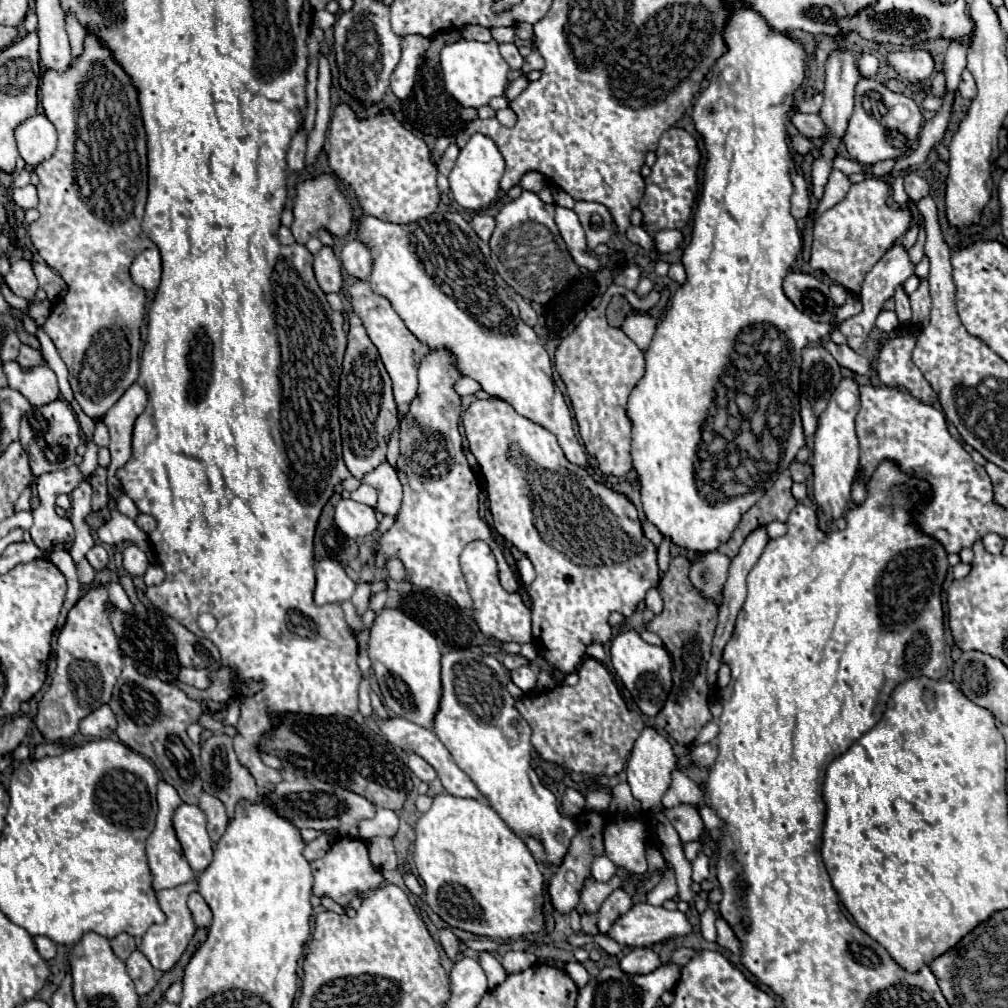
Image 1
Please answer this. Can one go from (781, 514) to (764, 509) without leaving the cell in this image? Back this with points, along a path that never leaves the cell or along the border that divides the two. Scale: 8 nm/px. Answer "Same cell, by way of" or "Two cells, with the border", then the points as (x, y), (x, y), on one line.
Same cell, by way of (773, 511)

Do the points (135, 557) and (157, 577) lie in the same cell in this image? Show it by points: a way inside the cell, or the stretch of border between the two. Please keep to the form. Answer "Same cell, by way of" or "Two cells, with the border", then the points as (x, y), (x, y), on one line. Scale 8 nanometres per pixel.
Two cells, with the border (140, 579), (145, 575), (147, 568), (150, 566), (150, 563)

